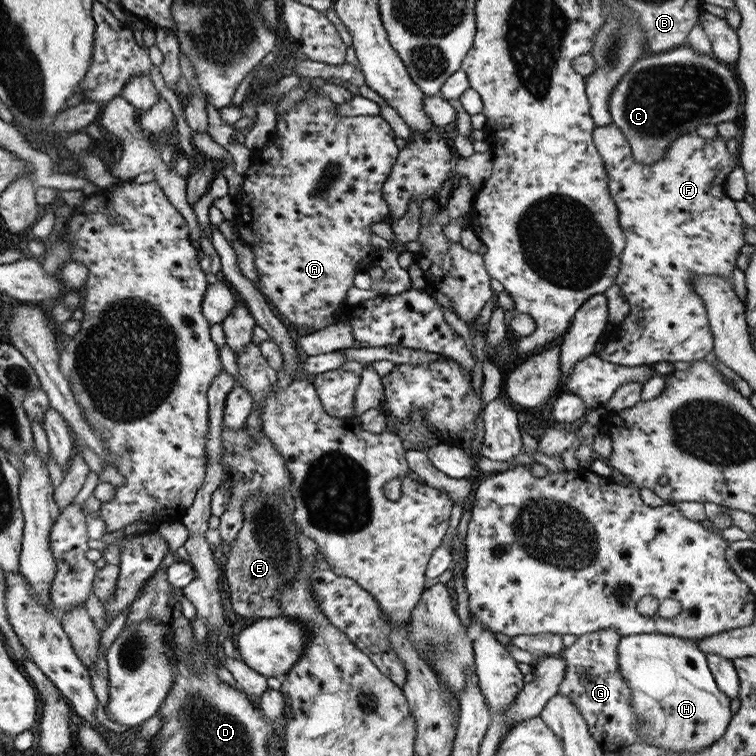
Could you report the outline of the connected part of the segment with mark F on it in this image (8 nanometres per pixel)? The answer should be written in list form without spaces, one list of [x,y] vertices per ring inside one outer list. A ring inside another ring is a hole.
[[[613,124],[594,128],[592,130],[592,142],[605,168],[608,193],[617,207],[618,223],[625,237],[625,247],[621,255],[619,255],[620,263],[614,284],[617,284],[629,305],[627,315],[625,315],[623,321],[616,327],[619,337],[605,340],[604,347],[595,352],[595,355],[601,358],[601,360],[606,360],[611,364],[619,366],[644,366],[655,363],[692,363],[693,361],[699,361],[703,356],[707,356],[712,351],[713,335],[711,334],[708,318],[706,317],[704,304],[702,304],[701,299],[693,292],[691,276],[704,274],[719,275],[720,277],[727,277],[732,282],[731,270],[735,265],[740,248],[745,246],[744,232],[742,230],[747,226],[743,224],[741,217],[737,214],[733,205],[734,200],[727,197],[724,191],[729,173],[733,170],[734,166],[737,166],[737,158],[728,154],[724,141],[718,134],[711,140],[703,140],[695,132],[681,135],[681,137],[673,139],[669,143],[669,147],[667,147],[663,158],[659,158],[648,165],[633,160],[629,144],[625,141],[625,137],[621,135],[621,130],[617,129]]]

